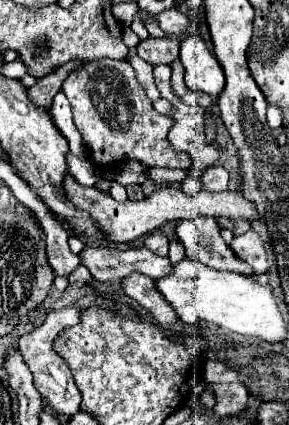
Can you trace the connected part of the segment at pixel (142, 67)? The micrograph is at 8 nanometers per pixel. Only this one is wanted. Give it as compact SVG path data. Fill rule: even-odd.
M129 55L129 61L131 61L131 65L133 65L135 73L137 73L137 79L139 79L139 83L143 85L147 97L149 97L151 101L161 99L161 93L159 93L159 89L155 87L155 81L153 81L153 67L151 67L147 61L143 61L141 57L137 57L137 55Z

